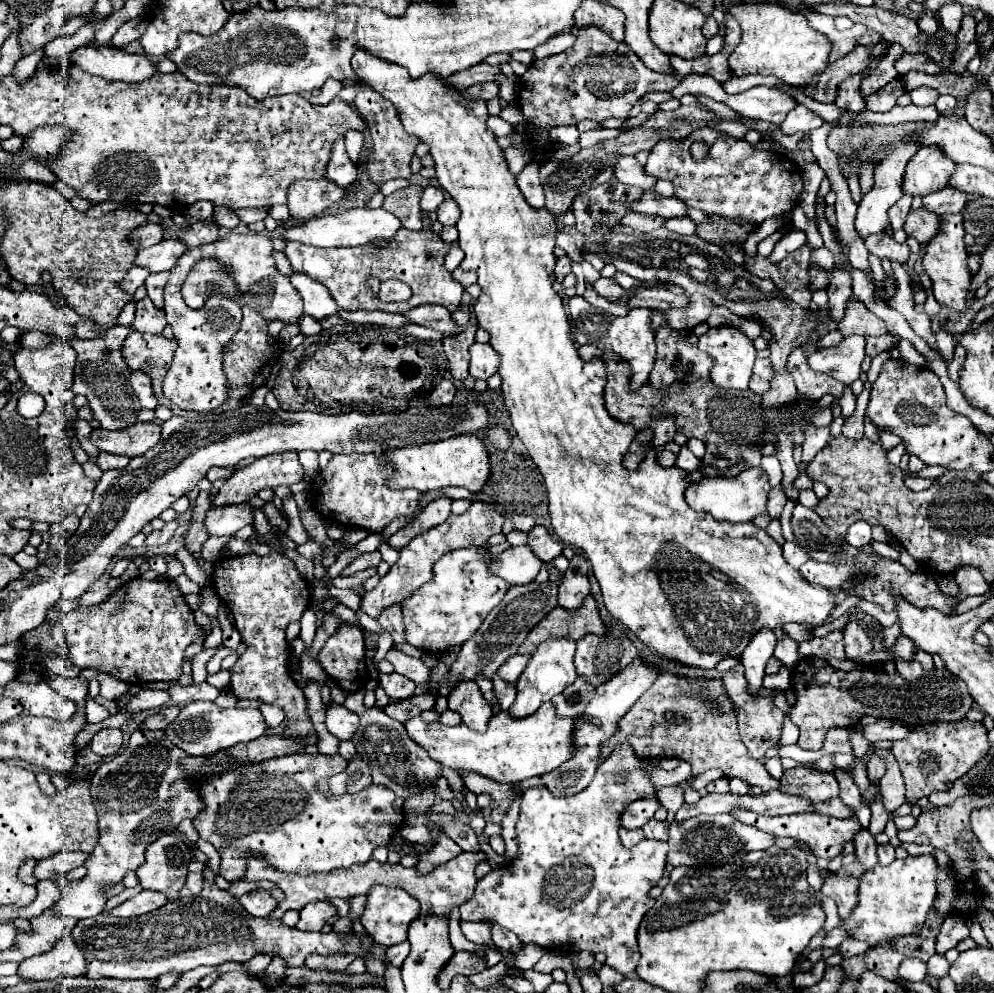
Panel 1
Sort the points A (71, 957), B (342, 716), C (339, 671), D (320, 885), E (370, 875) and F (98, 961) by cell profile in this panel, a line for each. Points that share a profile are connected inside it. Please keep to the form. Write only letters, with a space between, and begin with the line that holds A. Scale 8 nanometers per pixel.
A
B
C
D E
F

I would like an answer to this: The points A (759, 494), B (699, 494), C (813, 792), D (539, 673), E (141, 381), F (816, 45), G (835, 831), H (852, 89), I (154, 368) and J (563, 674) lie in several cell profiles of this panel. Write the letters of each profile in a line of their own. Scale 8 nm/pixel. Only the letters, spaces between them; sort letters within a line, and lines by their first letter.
A B
C
D J
E
F
G
H
I

